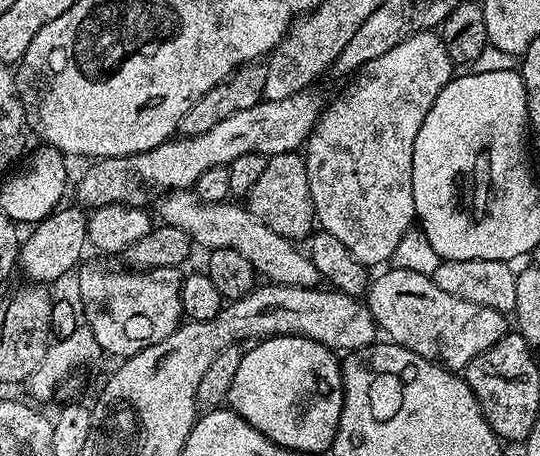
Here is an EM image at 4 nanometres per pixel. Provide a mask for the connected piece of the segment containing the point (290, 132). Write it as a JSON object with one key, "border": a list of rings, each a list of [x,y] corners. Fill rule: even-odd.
{"border":[[[305,89],[294,93],[285,99],[264,99],[259,103],[250,105],[250,109],[242,109],[239,113],[226,117],[214,129],[206,129],[206,133],[198,133],[187,137],[173,137],[167,139],[162,145],[150,149],[146,153],[127,155],[124,159],[102,159],[91,164],[92,167],[76,183],[76,195],[85,208],[95,209],[111,203],[128,203],[131,207],[144,207],[147,204],[148,191],[186,191],[195,188],[198,177],[206,173],[206,169],[215,167],[227,167],[234,161],[234,157],[242,157],[242,153],[262,153],[269,157],[299,152],[308,142],[312,130],[316,128],[316,122],[322,114],[322,103],[315,95],[315,90]]]}

